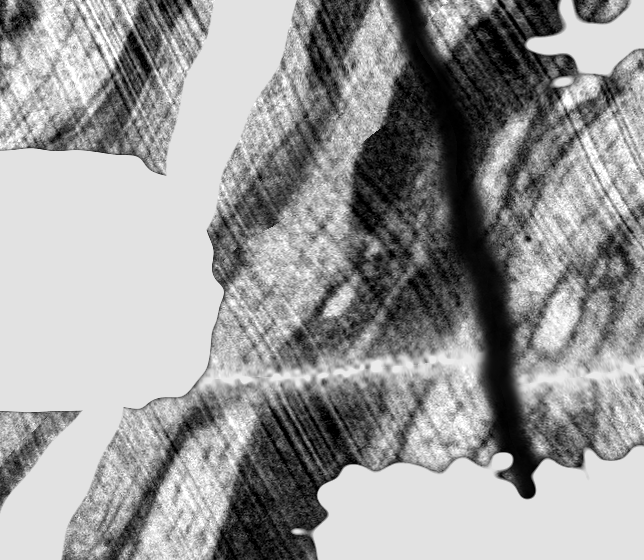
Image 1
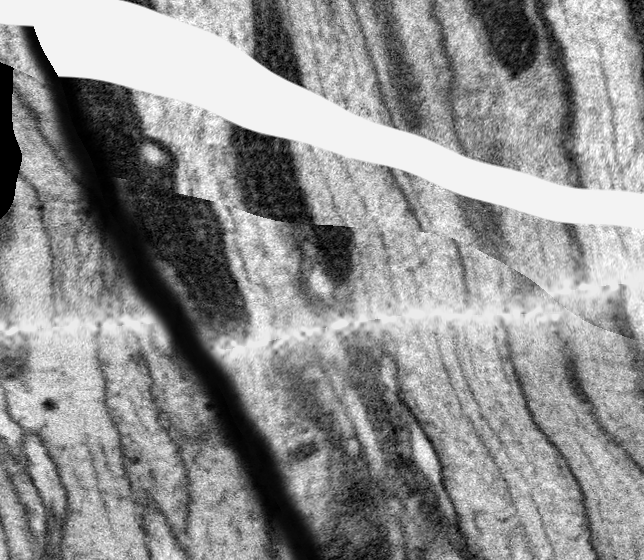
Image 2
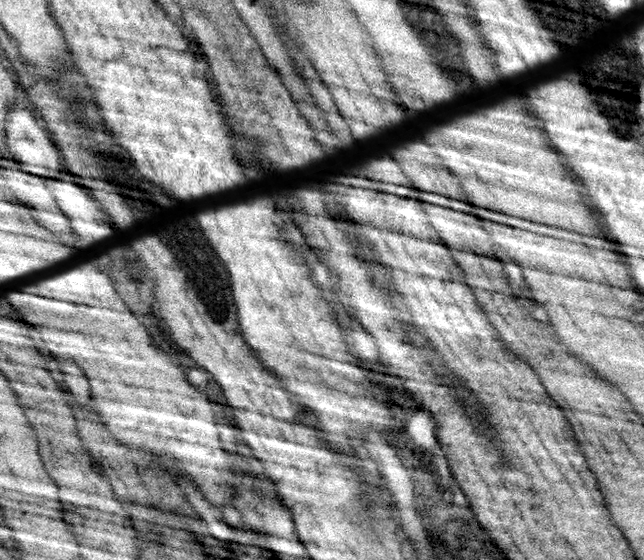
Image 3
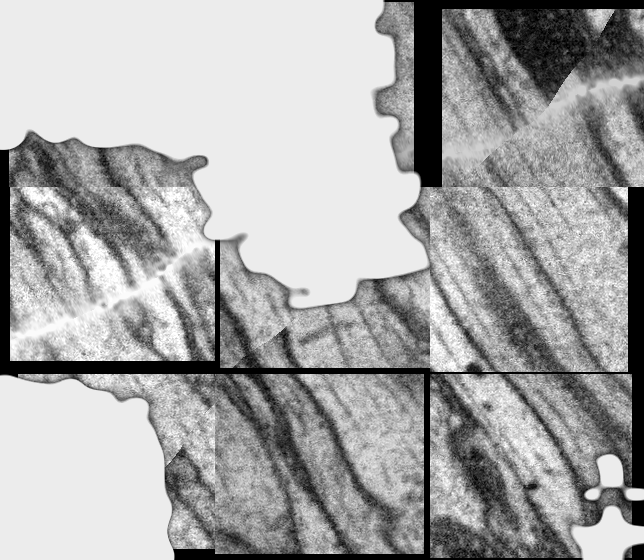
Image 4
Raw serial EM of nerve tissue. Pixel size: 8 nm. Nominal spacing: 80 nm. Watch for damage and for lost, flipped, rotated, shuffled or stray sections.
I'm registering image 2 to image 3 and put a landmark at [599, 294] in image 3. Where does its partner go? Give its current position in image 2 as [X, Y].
[642, 395]

